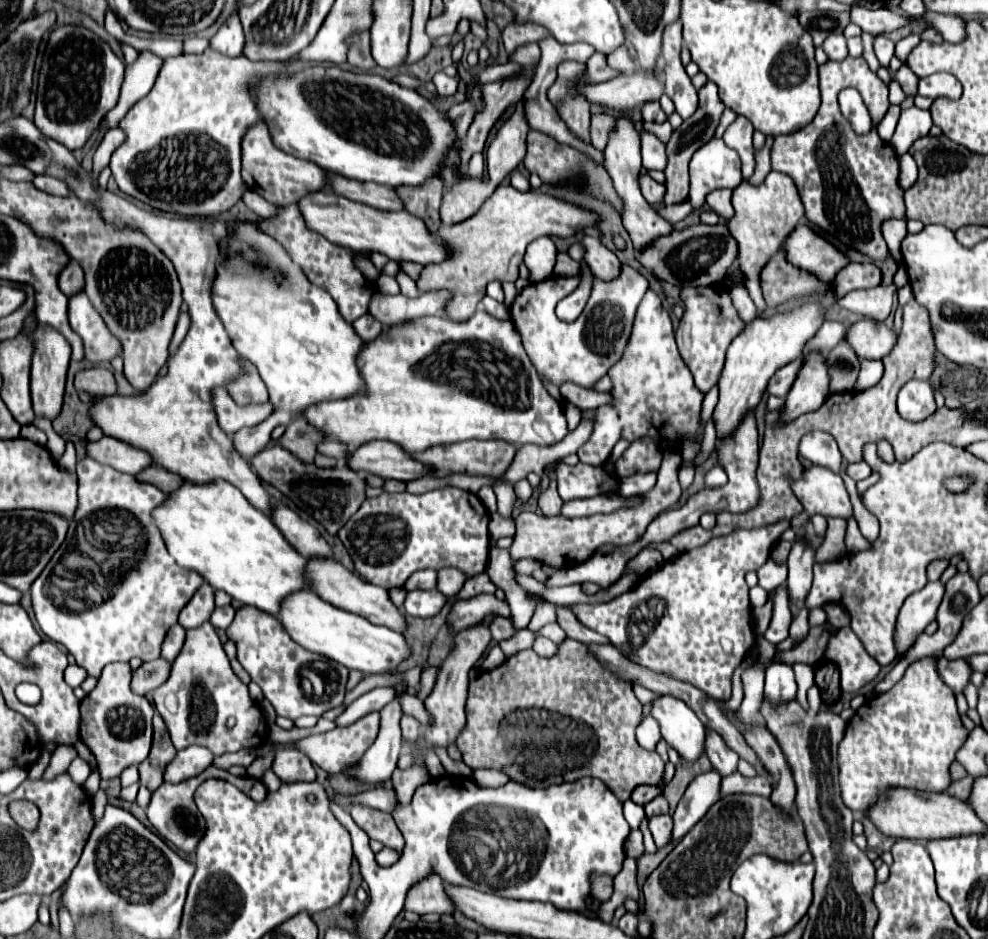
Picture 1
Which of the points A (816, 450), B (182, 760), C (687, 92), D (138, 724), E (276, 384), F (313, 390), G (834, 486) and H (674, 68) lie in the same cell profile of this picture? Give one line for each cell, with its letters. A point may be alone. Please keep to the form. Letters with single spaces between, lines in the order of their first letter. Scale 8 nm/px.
A
B
C H
D
E F
G

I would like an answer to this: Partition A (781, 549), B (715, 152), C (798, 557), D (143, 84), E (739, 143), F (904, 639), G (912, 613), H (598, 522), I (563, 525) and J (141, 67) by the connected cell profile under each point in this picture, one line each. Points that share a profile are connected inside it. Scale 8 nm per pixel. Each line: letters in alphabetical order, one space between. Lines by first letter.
A
B
C
D J
E
F G
H I

